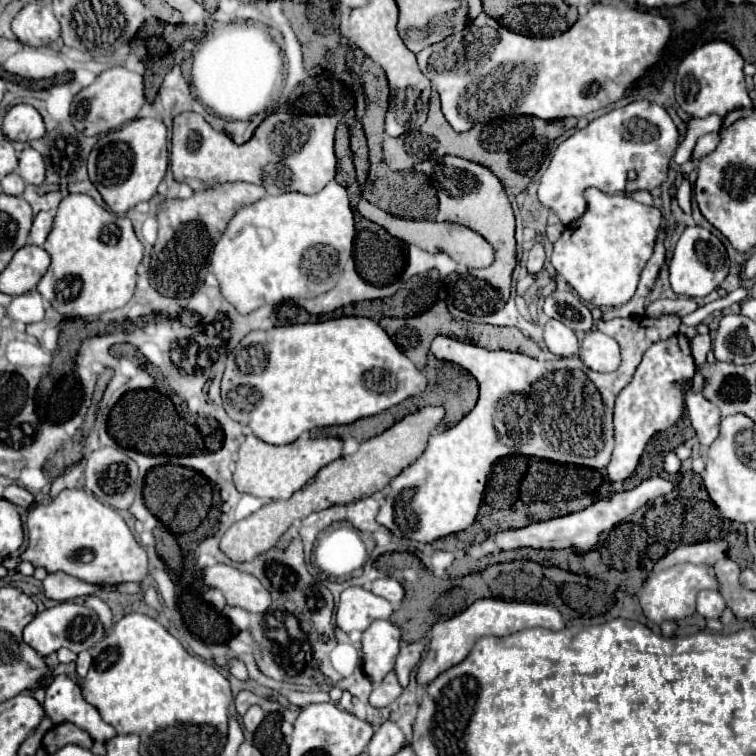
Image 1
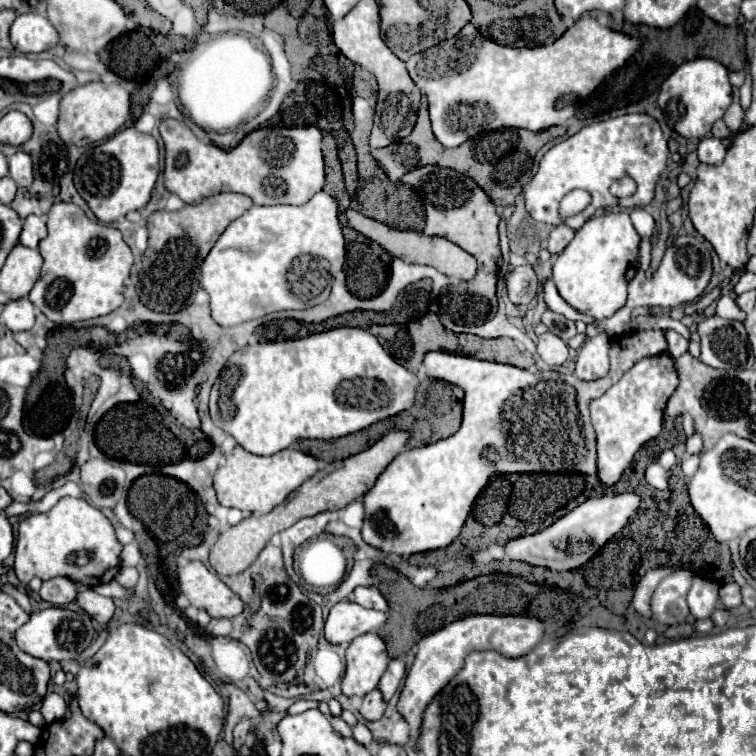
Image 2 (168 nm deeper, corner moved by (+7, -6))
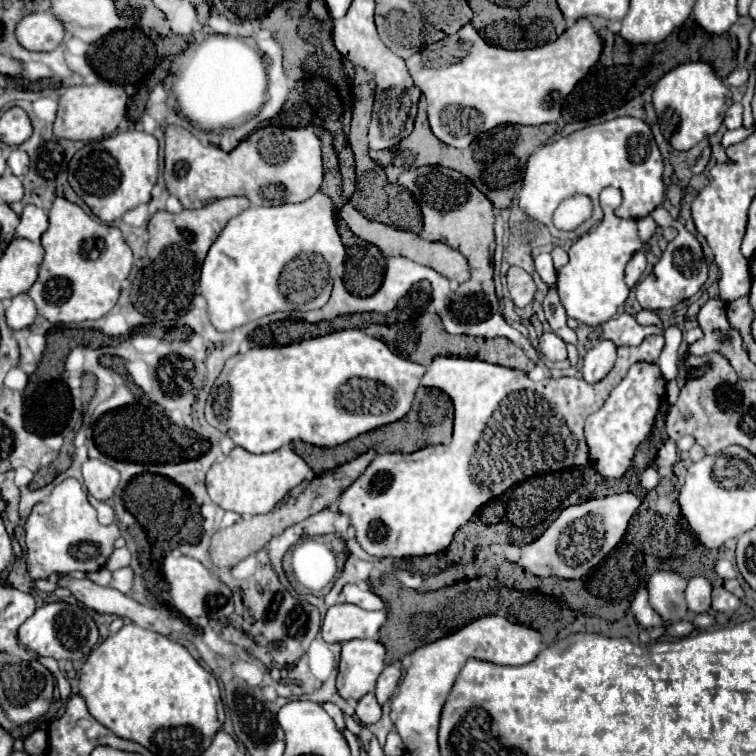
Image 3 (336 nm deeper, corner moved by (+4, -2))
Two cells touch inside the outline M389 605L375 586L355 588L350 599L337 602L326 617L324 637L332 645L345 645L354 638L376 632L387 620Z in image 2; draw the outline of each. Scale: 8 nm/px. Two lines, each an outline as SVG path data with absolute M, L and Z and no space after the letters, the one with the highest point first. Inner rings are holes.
M369 585L367 588L355 588L350 599L359 606L363 606L363 608L370 608L378 612L387 612L389 610L387 600L375 586Z
M351 599L337 602L328 615L323 633L332 645L345 645L368 632L376 632L387 620L387 614L363 608Z

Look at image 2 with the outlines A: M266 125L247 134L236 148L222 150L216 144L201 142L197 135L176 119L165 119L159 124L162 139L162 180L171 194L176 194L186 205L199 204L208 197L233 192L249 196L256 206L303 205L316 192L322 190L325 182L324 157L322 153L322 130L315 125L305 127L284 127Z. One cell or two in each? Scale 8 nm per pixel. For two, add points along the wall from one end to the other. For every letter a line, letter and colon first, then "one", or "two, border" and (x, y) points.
A: one

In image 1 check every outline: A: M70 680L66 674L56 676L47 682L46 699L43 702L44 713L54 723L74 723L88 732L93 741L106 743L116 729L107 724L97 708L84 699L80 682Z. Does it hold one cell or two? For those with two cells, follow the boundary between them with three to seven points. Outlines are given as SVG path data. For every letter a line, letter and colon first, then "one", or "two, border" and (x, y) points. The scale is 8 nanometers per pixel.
A: one

